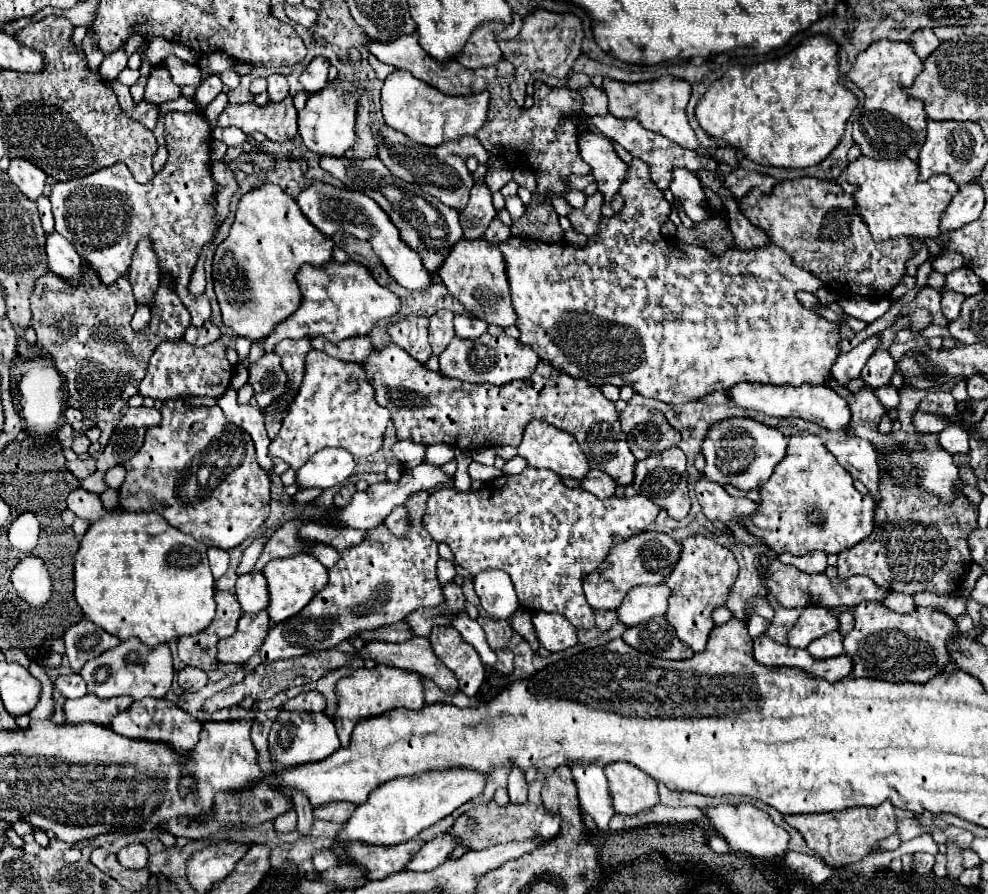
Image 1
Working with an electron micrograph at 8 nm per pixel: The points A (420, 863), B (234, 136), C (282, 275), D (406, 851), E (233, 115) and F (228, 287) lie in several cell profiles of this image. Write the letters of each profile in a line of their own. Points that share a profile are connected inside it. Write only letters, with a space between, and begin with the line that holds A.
A
B
C F
D
E

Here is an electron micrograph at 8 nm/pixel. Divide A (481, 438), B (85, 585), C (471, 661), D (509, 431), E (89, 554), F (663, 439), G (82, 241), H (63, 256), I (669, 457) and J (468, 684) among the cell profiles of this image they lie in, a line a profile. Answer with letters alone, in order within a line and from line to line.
A D
B E
C J
F
G
H
I

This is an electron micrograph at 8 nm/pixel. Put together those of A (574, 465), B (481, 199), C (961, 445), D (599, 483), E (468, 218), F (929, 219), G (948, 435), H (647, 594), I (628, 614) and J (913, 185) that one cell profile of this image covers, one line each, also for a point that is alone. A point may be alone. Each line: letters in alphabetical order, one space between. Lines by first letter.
A
B E
C G
D
F J
H I

